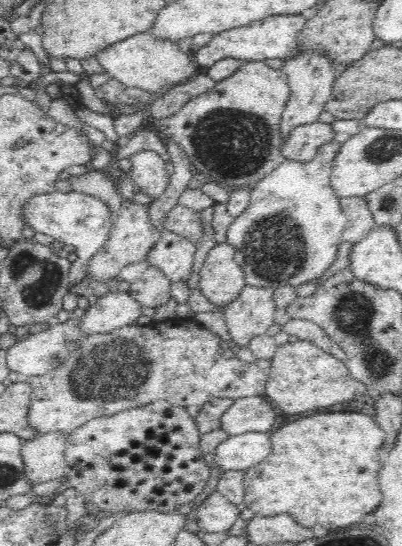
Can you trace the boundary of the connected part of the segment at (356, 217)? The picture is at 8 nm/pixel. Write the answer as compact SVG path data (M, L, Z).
M349 197L340 199L340 207L347 217L347 225L340 241L353 244L365 239L376 226L366 197Z

